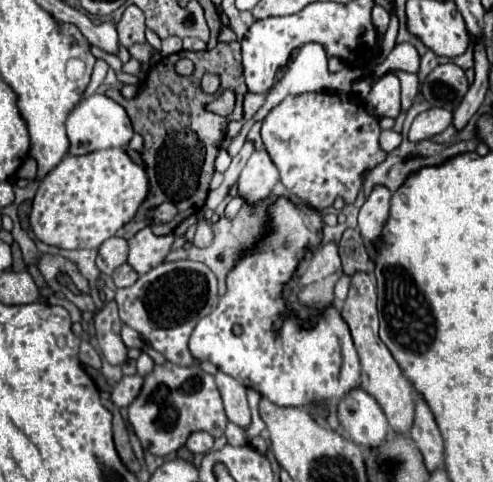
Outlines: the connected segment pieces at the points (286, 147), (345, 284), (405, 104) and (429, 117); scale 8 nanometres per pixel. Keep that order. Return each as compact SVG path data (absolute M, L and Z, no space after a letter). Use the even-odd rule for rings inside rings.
M310 92L310 94L300 94L300 96L286 96L286 98L264 118L264 124L262 124L262 140L264 140L264 146L266 146L266 150L268 150L268 154L270 154L270 158L272 158L272 162L274 162L276 168L280 170L280 180L278 172L278 182L282 182L296 198L300 198L302 202L306 202L308 206L312 206L312 208L316 208L316 210L324 210L324 208L332 206L338 196L344 198L346 204L354 204L354 202L356 202L356 196L358 196L358 192L362 190L364 174L366 174L368 170L372 170L374 166L382 164L382 162L386 160L386 156L388 156L388 154L380 148L380 142L378 142L380 132L382 132L382 130L380 130L378 120L366 112L366 108L364 108L362 102L356 102L356 100L338 96L338 94L326 94L326 92Z
M344 274L344 276L336 282L336 290L334 290L334 294L336 294L336 304L342 304L342 302L346 300L348 288L350 288L350 276Z
M396 72L402 82L402 110L408 110L419 93L419 79L417 74Z
M430 108L430 110L416 116L416 120L412 122L408 138L410 138L410 142L428 140L428 138L444 132L450 124L452 124L452 112L450 110Z

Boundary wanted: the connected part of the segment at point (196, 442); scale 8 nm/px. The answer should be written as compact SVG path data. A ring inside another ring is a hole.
M194 432L194 434L188 438L186 446L188 446L188 450L190 450L192 454L206 454L208 450L212 450L214 438L212 438L210 434L206 434L206 432Z

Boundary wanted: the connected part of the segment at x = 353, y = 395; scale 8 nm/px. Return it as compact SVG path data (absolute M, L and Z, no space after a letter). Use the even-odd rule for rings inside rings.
M352 388L338 404L338 420L346 434L362 446L378 446L388 432L388 420L372 394Z

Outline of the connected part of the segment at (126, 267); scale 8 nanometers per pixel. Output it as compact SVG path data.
M122 264L114 270L112 280L114 280L116 288L126 288L126 286L132 286L138 280L138 274L132 270L130 264Z

